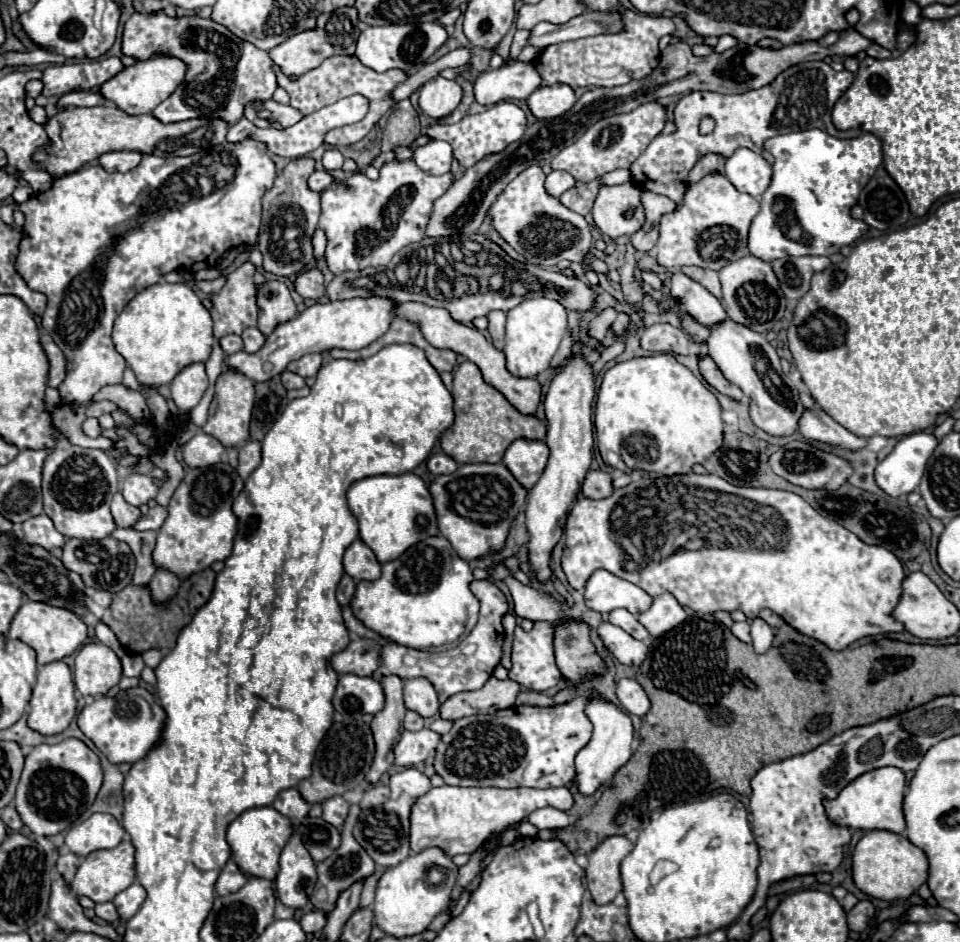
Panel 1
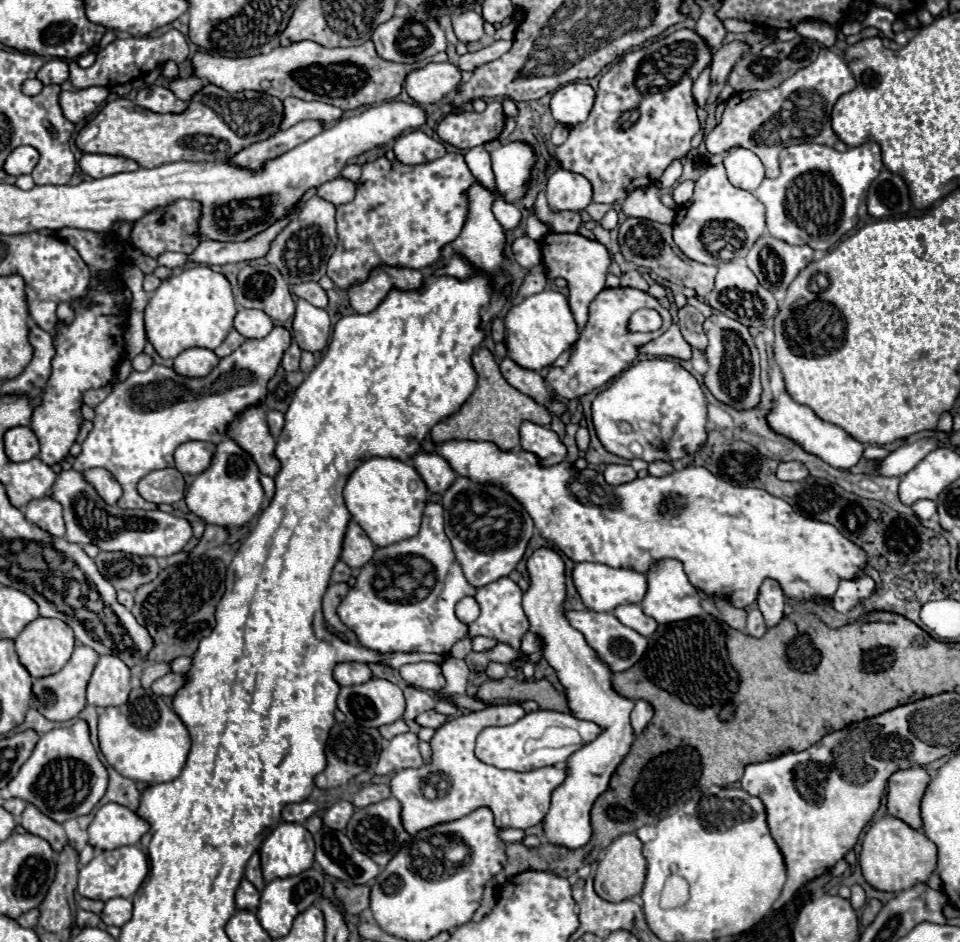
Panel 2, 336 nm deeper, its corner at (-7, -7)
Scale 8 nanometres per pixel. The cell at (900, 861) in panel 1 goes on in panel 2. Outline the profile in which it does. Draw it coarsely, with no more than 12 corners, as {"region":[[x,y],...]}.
{"region":[[896,817],[864,835],[860,867],[874,889],[930,879],[936,845]]}

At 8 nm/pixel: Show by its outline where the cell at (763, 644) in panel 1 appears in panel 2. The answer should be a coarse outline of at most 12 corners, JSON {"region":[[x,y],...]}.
{"region":[[766,579],[758,609],[766,627],[782,621],[786,599],[780,585]]}

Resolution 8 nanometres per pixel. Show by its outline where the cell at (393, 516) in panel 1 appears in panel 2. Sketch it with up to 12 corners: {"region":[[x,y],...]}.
{"region":[[372,457],[344,487],[376,547],[420,531],[428,489],[410,463]]}

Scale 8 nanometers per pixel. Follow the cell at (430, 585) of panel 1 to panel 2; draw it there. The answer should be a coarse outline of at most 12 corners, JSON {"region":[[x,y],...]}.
{"region":[[442,507],[376,549],[338,615],[362,647],[448,653],[474,595]]}

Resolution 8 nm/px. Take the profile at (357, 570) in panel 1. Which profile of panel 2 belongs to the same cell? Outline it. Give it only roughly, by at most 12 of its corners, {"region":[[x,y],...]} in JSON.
{"region":[[350,521],[342,561],[362,569],[376,547],[360,525]]}

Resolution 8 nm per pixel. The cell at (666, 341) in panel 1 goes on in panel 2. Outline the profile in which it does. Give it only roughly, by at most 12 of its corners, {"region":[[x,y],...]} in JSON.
{"region":[[676,323],[640,347],[654,357],[690,359],[692,349]]}

